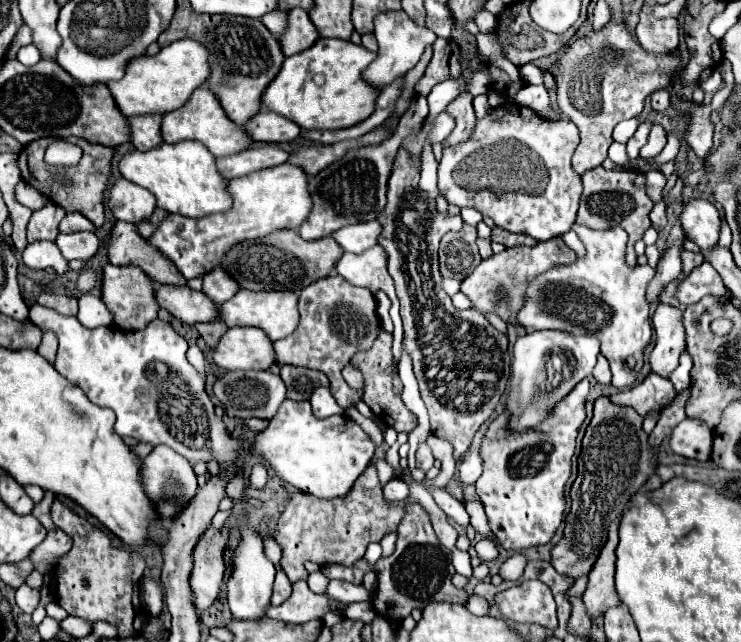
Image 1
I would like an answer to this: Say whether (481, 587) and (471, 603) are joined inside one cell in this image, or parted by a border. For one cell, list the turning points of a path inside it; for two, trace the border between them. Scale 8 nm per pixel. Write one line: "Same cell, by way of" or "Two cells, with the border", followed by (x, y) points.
Two cells, with the border (474, 594), (481, 596), (489, 604), (489, 610), (487, 615)

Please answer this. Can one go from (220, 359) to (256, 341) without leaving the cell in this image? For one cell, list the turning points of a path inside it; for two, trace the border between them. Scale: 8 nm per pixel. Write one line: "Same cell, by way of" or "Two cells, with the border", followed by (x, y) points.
Same cell, by way of (238, 350)

